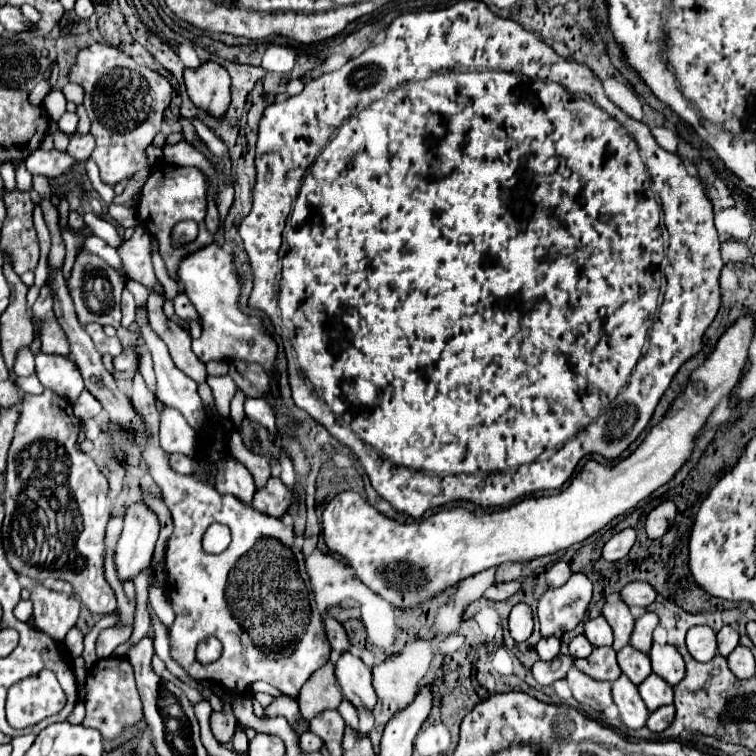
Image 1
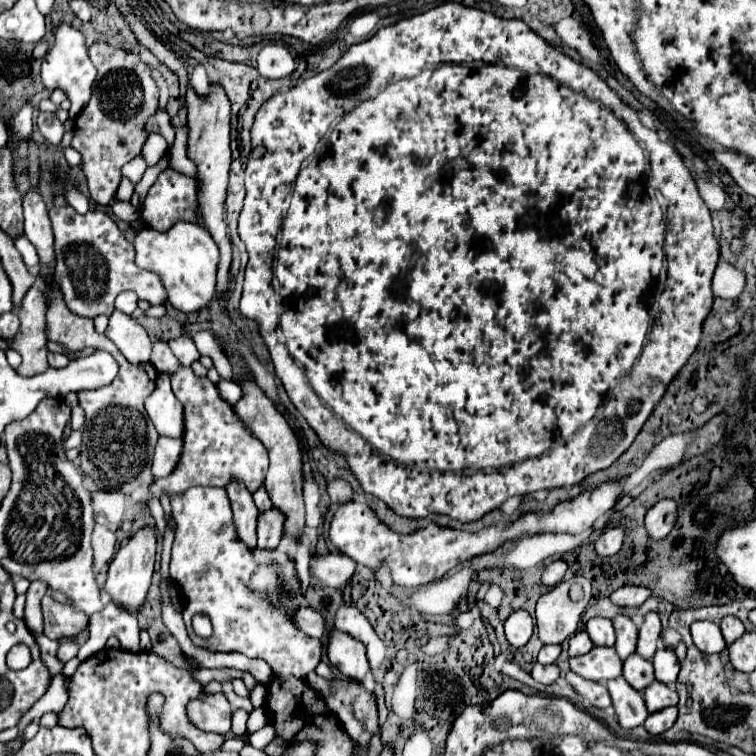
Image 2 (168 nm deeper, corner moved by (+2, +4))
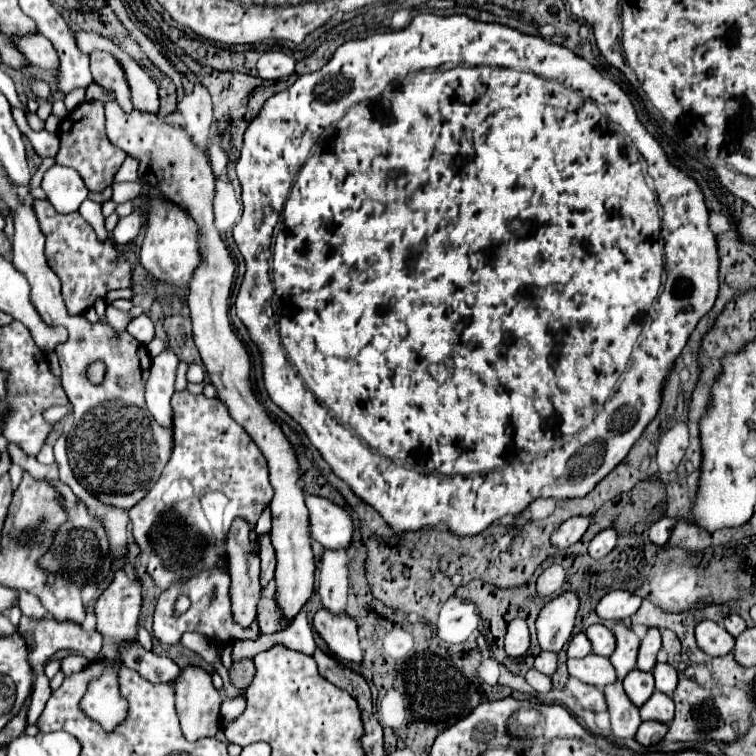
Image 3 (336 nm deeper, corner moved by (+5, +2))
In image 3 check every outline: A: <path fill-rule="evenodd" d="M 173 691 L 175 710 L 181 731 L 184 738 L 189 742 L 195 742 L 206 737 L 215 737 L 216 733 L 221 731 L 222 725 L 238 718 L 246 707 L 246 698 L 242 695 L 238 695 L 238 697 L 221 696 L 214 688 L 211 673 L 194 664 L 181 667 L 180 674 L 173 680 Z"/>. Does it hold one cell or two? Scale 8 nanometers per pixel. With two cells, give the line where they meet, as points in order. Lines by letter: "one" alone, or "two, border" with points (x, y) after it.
A: two, border (223, 696), (219, 709), (222, 724)

